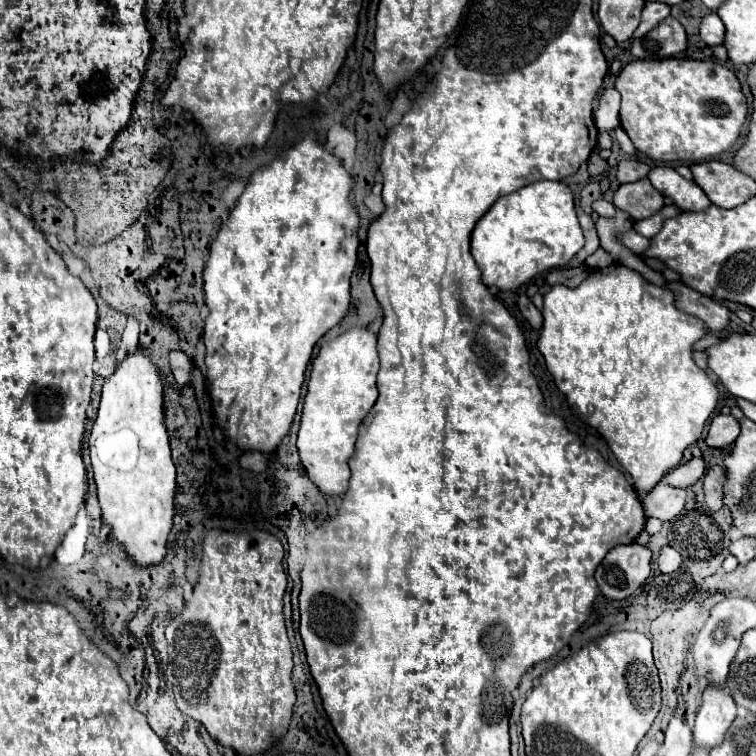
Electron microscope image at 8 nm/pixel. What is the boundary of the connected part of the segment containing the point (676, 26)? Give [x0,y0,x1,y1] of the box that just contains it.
[631,17,687,59]

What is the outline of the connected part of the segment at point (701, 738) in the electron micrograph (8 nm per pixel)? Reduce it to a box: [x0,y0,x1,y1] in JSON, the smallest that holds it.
[693,685,737,747]

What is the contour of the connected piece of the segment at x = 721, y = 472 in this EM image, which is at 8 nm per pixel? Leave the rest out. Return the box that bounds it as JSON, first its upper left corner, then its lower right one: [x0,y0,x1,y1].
[703,465,725,511]

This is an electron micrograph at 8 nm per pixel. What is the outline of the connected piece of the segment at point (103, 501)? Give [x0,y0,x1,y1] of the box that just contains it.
[89,351,175,567]

